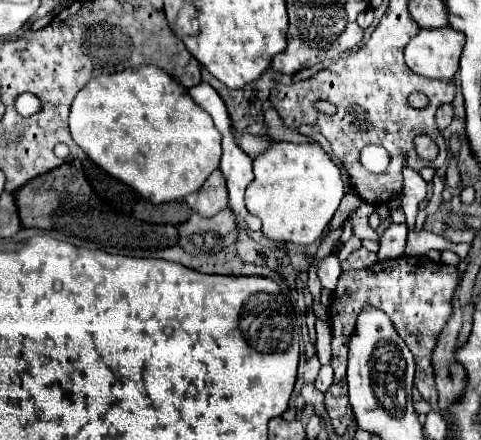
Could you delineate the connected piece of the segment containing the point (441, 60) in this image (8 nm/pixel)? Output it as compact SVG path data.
M451 27L421 29L405 45L405 63L413 73L429 79L453 79L459 69L459 57L465 35Z

